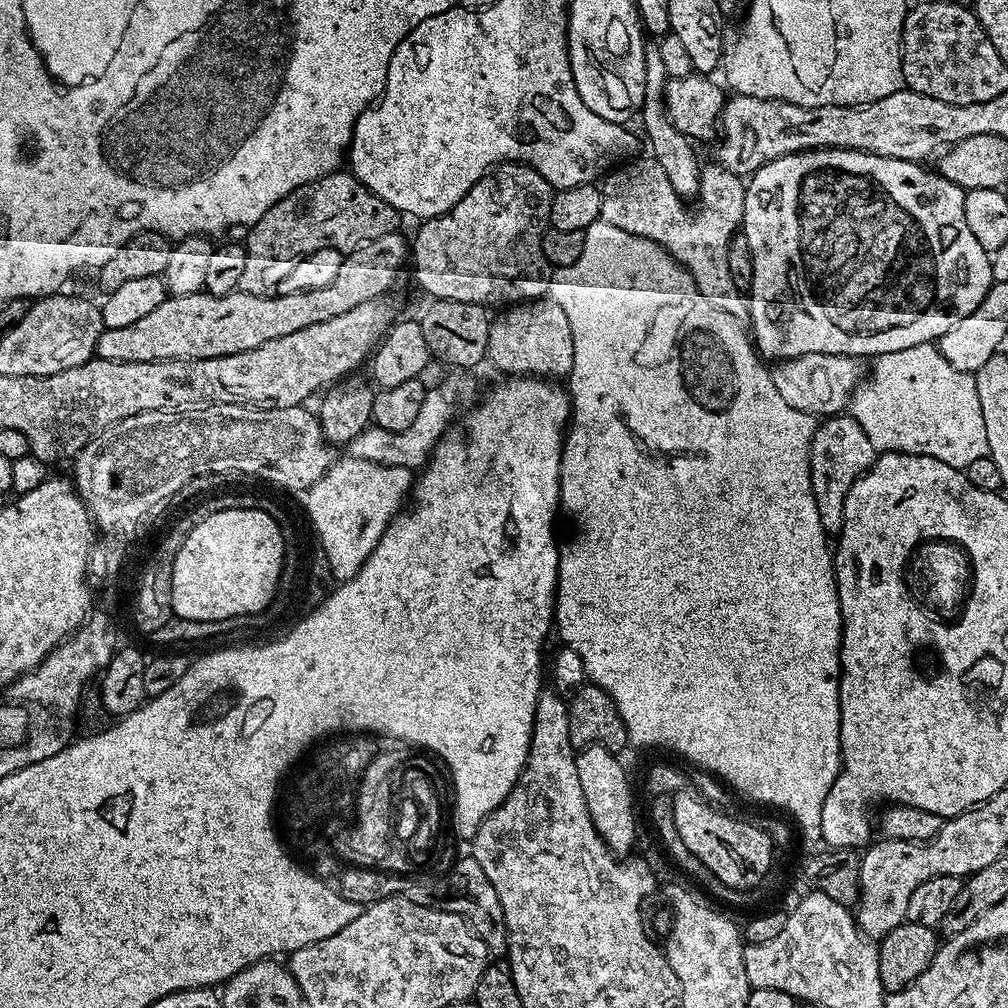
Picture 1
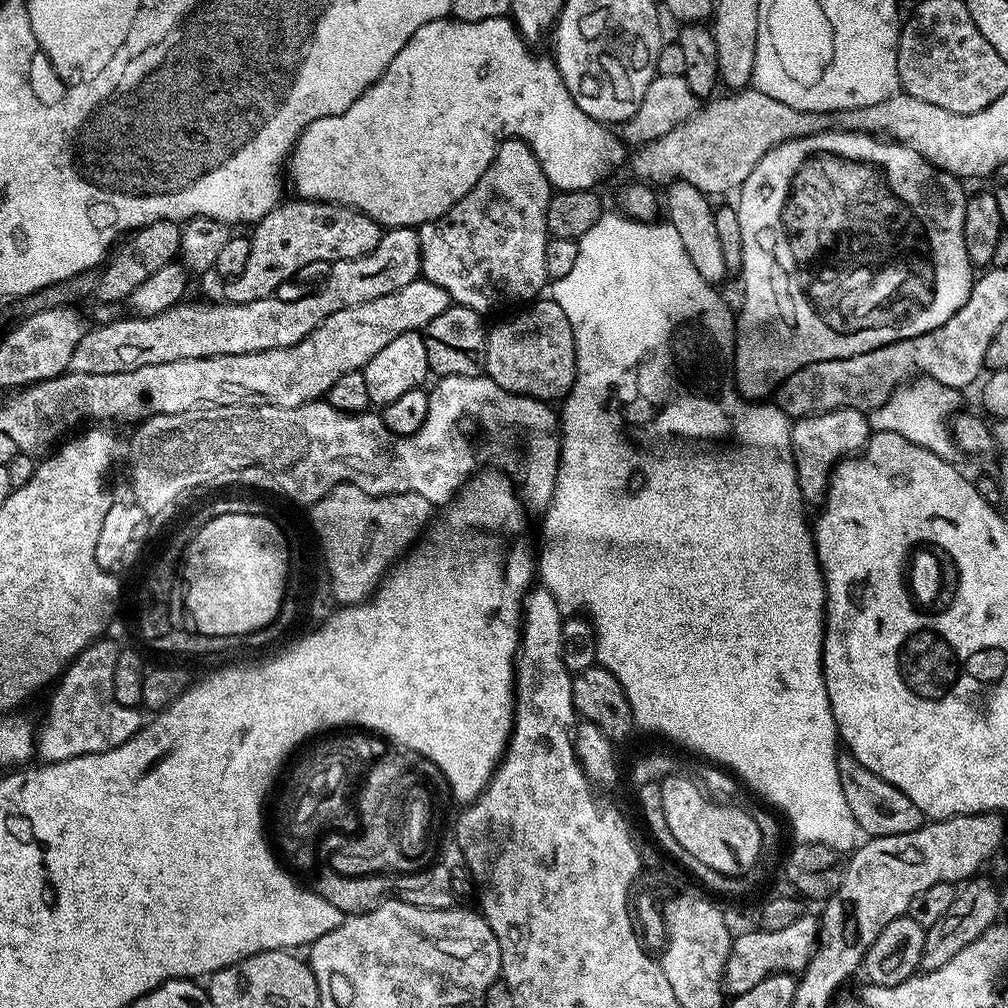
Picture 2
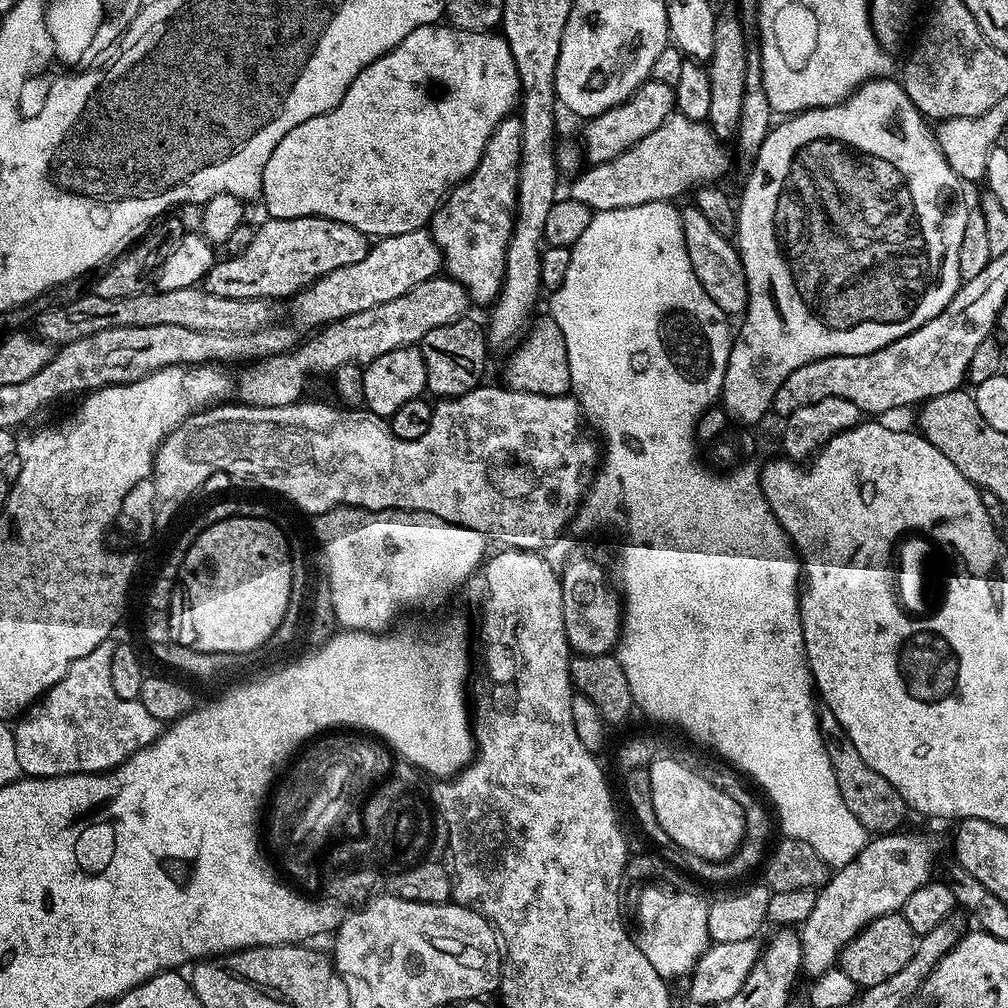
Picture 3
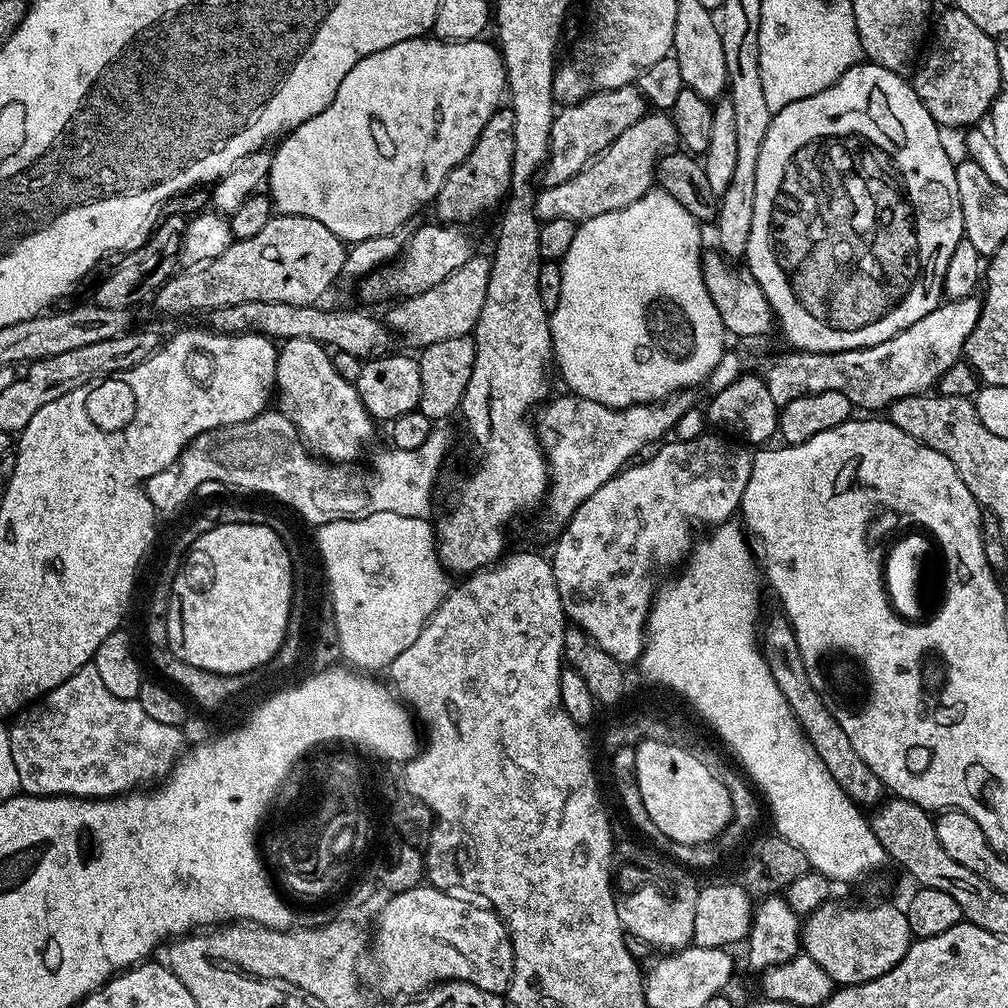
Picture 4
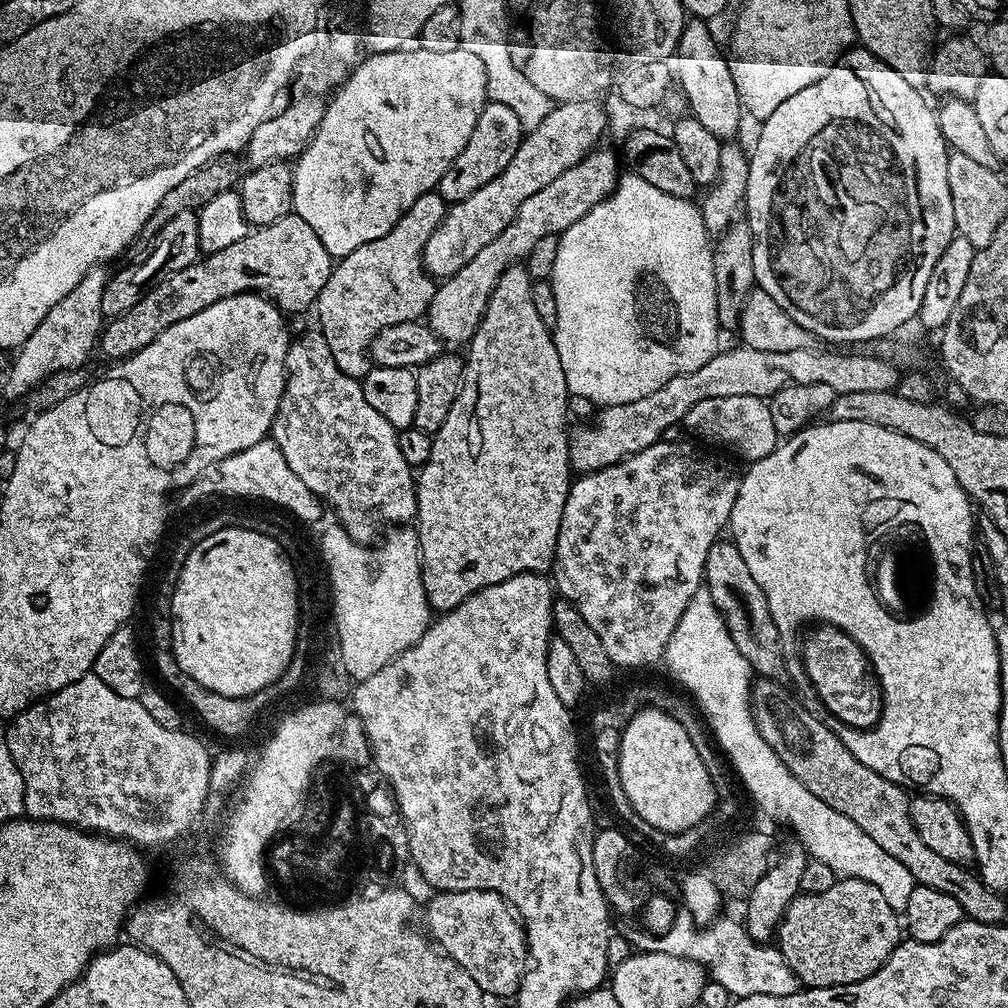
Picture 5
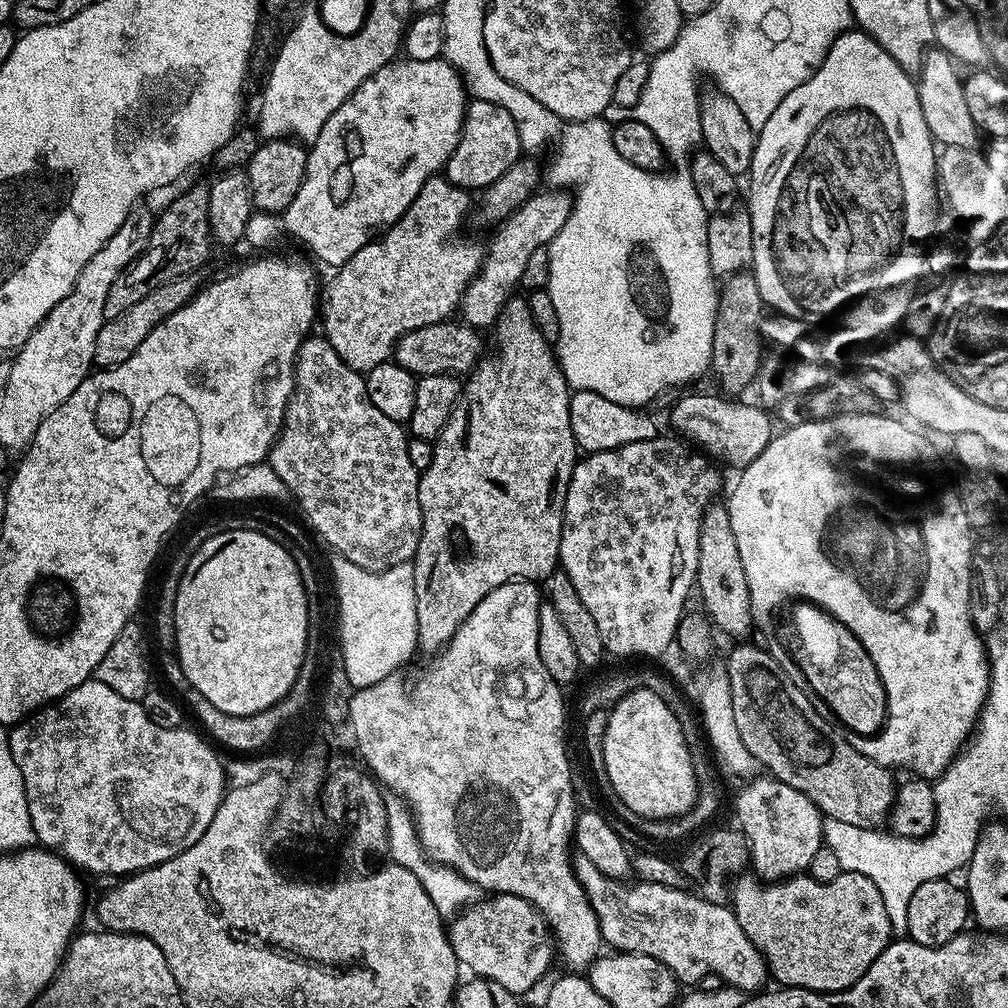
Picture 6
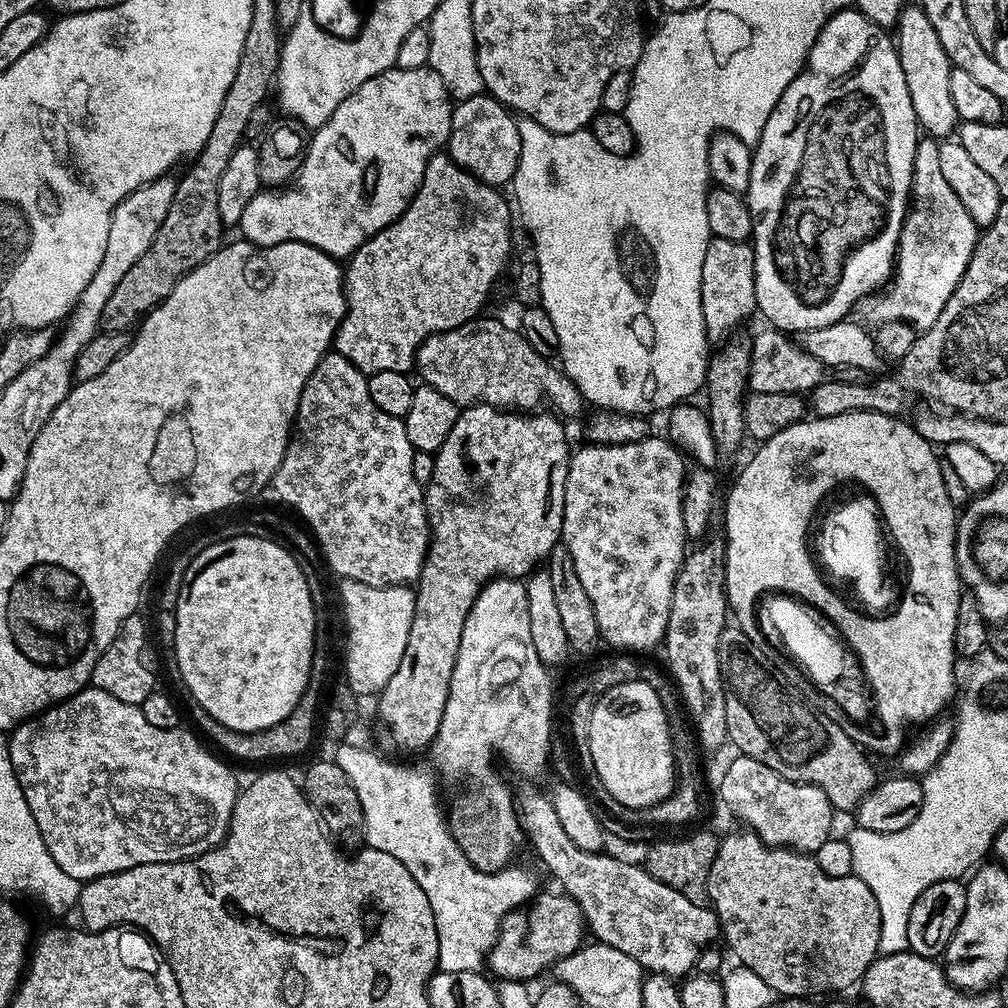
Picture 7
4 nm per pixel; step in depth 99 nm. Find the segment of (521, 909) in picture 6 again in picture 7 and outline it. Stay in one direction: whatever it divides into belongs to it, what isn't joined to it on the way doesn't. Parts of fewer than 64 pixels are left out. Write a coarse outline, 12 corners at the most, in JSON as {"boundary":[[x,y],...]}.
{"boundary":[[556,892],[506,914],[493,977],[531,982],[585,943],[578,902]]}

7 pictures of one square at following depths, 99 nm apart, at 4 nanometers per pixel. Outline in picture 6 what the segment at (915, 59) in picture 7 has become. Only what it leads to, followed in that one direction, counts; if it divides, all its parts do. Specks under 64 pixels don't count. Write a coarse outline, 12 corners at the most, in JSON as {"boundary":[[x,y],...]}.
{"boundary":[[929,47],[916,80],[937,145],[976,148],[961,71]]}

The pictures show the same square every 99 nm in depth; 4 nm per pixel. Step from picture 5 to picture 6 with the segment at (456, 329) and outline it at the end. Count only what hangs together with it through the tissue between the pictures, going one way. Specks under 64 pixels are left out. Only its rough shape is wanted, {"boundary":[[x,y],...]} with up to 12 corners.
{"boundary":[[564,192],[529,196],[487,241],[458,316],[491,329],[530,254],[570,218]]}

